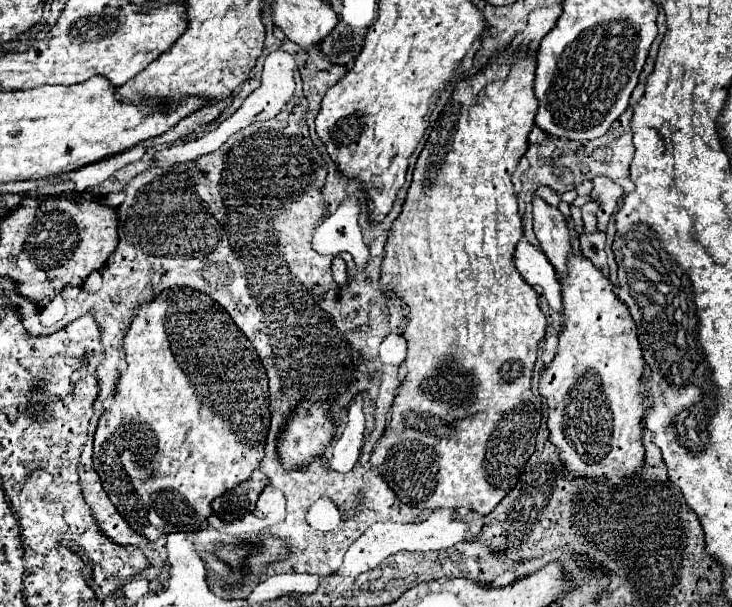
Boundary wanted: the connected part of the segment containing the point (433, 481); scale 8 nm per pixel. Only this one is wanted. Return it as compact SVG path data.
M499 53L493 59L493 63L485 67L481 73L457 83L453 97L449 99L443 113L435 121L435 127L425 143L425 149L421 151L417 159L413 181L407 191L403 211L393 221L393 227L389 229L389 237L385 243L385 261L381 267L381 289L387 297L399 297L403 305L407 307L407 323L403 331L403 337L407 341L407 359L401 365L405 373L405 381L401 383L399 393L395 395L395 401L391 407L391 419L387 423L383 437L379 439L377 449L371 455L371 465L387 481L387 485L395 491L395 495L411 507L419 507L419 509L467 507L467 509L479 511L481 515L487 515L515 487L517 479L521 477L525 469L527 459L535 451L535 435L541 423L541 399L535 397L531 391L531 375L533 375L533 365L537 359L539 341L545 335L547 323L545 323L545 315L539 309L535 289L527 285L527 281L523 281L523 277L515 269L515 263L511 261L511 253L519 237L523 235L523 219L517 211L517 195L515 195L511 177L529 147L527 135L533 129L535 107L537 107L537 101L533 95L533 77L535 77L535 57L531 61L517 63L517 61L503 61L503 53Z

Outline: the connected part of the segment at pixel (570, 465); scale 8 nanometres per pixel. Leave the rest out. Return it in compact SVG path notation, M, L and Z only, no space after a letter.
M571 253L567 273L561 277L561 301L565 327L559 333L559 349L553 361L543 369L539 393L547 399L551 443L561 451L563 463L571 475L587 479L605 479L611 485L625 485L643 463L645 449L641 445L641 421L647 405L643 405L643 355L637 341L635 321L627 305L613 293L611 281L583 253Z

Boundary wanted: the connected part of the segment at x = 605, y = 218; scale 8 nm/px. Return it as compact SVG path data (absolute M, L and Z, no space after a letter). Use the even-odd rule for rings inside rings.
M599 175L593 179L593 191L591 191L591 199L601 201L601 209L599 209L599 225L597 229L607 229L607 223L611 219L611 213L617 207L617 201L625 195L625 189L621 185L617 185L613 179Z

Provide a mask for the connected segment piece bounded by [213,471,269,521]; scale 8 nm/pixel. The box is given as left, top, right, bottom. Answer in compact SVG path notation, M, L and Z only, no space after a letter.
M255 471L251 475L251 481L245 481L245 485L237 485L235 489L229 489L223 493L223 497L215 499L215 515L223 521L239 519L247 513L255 511L255 503L261 495L261 491L269 485L269 479L265 473Z

